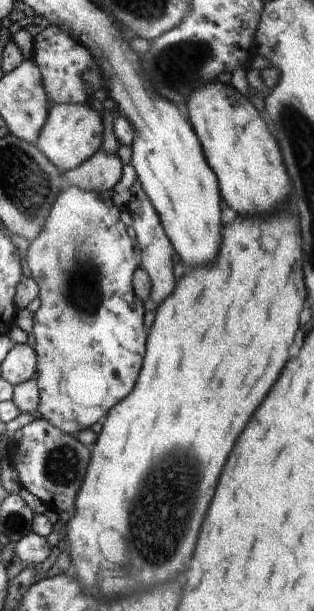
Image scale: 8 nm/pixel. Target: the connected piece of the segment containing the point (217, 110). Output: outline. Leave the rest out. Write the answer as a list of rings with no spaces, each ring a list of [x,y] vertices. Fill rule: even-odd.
[[[209,82],[191,92],[187,98],[187,110],[205,158],[217,174],[223,200],[239,214],[263,216],[275,210],[289,192],[289,176],[283,166],[281,150],[253,104],[231,84]]]

